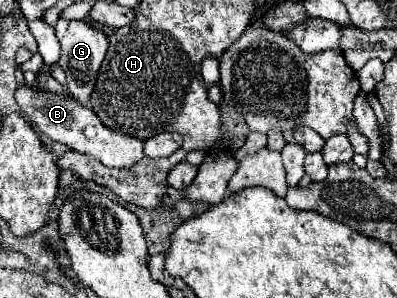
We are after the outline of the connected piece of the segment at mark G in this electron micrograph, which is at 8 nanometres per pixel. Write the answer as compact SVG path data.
M60 18L56 22L56 36L60 40L60 66L66 72L68 80L68 92L82 104L88 102L94 84L96 84L96 74L100 70L100 64L104 60L104 54L108 50L108 36L104 30L96 28L92 22L86 20L66 20Z

